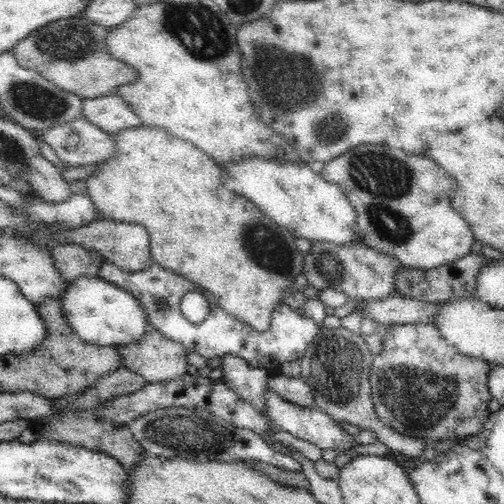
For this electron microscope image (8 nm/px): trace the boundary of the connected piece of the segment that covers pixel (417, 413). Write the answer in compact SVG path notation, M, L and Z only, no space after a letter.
M395 324L382 330L383 349L373 357L369 370L371 399L377 417L386 427L406 436L426 438L431 442L442 438L463 442L468 435L482 432L486 419L492 414L488 411L491 394L489 391L489 372L492 365L488 361L466 356L454 348L436 325Z

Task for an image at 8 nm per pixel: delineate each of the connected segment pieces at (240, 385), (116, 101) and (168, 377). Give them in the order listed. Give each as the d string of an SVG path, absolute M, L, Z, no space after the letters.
M232 354L221 356L221 361L220 380L237 392L241 399L256 407L256 411L266 417L272 430L276 430L271 418L265 414L265 394L270 378L266 369L251 367L246 359Z
M115 93L85 99L82 114L86 120L110 135L142 125L137 113Z
M156 329L146 331L138 343L128 343L125 346L118 346L116 349L121 356L123 366L142 376L148 383L170 382L189 372L191 366L186 361L188 350L180 343L166 338Z

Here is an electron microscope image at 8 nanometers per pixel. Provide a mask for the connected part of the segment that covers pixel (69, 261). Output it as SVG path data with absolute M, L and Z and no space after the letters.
M68 243L49 247L54 264L65 280L73 281L78 277L94 277L97 274L96 264L90 258L90 248L80 244Z

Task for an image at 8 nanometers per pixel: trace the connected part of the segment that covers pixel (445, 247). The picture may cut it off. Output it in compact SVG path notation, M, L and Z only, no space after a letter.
M362 144L325 164L321 177L337 184L356 211L357 240L367 247L394 257L404 268L430 270L453 263L470 254L475 241L464 217L452 207L457 180L426 156L407 155L401 149L382 144Z

